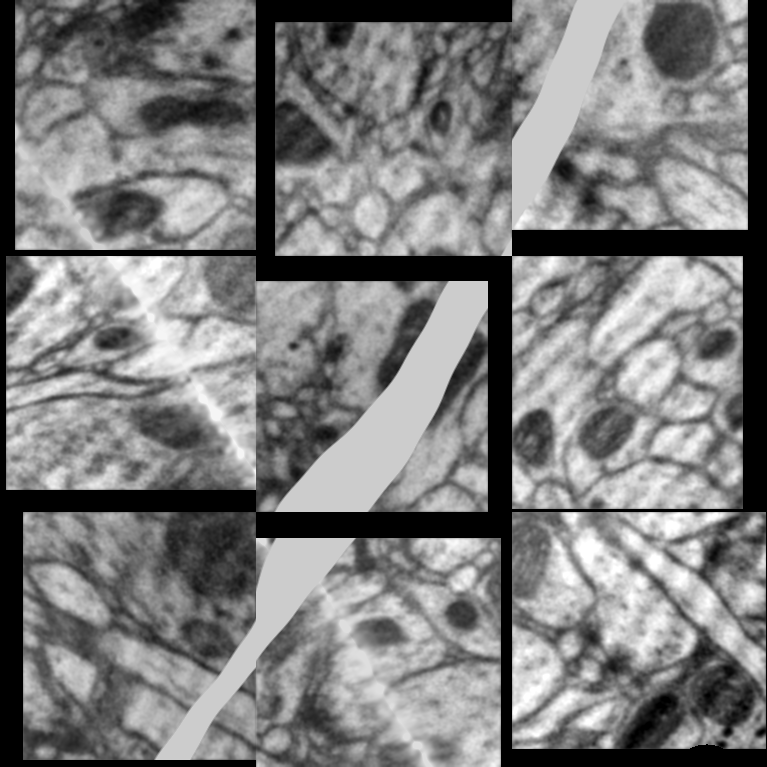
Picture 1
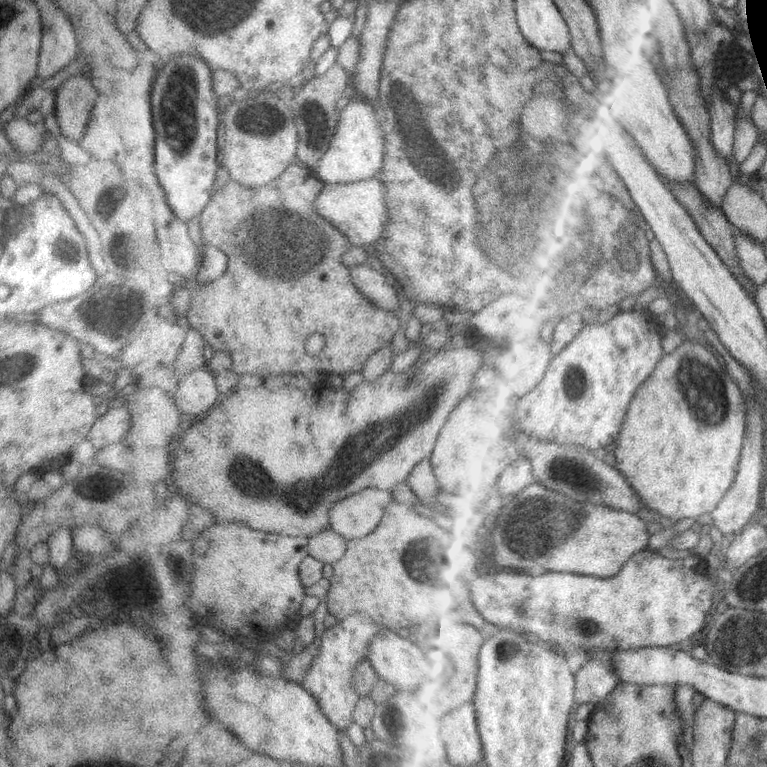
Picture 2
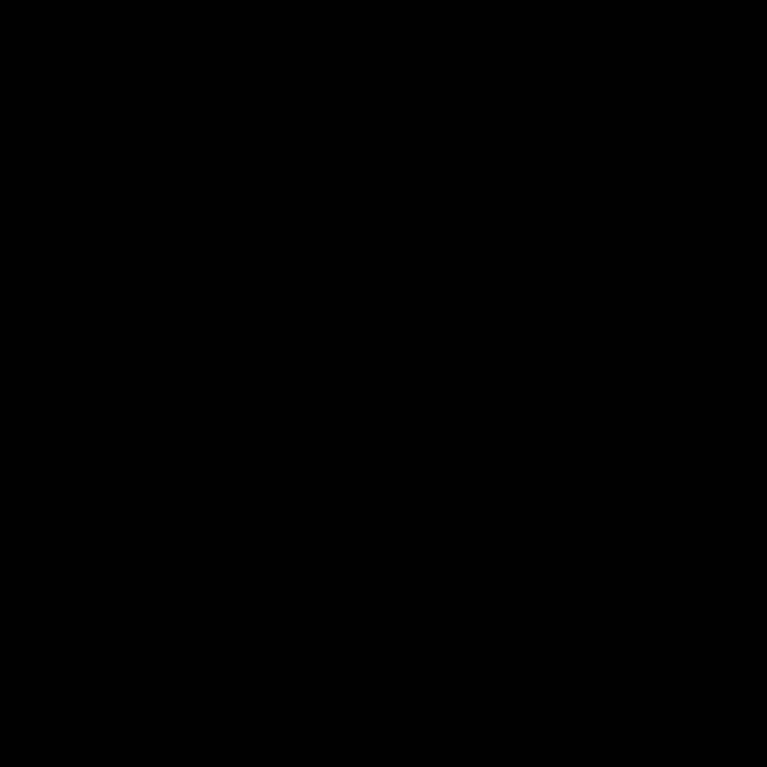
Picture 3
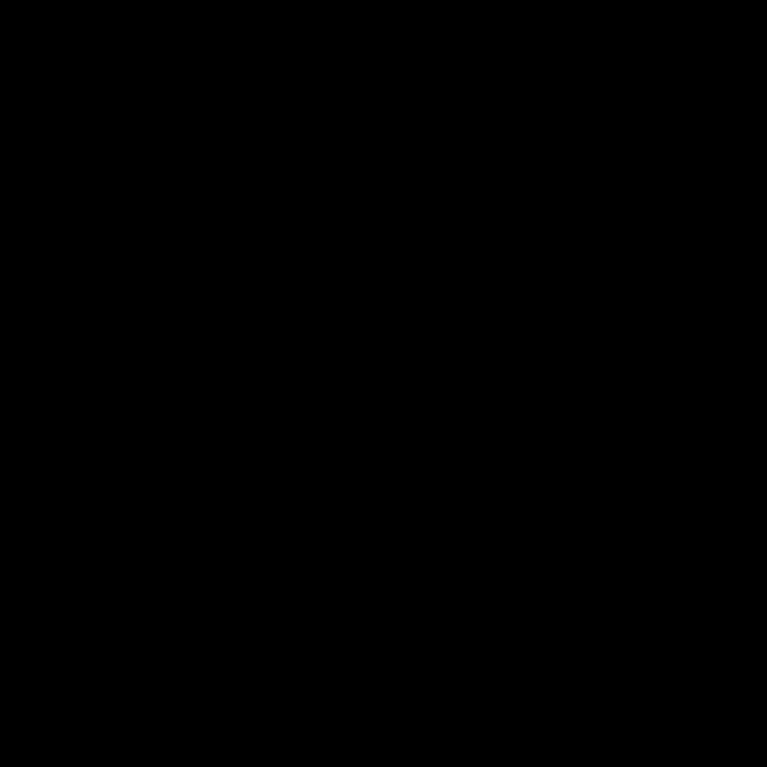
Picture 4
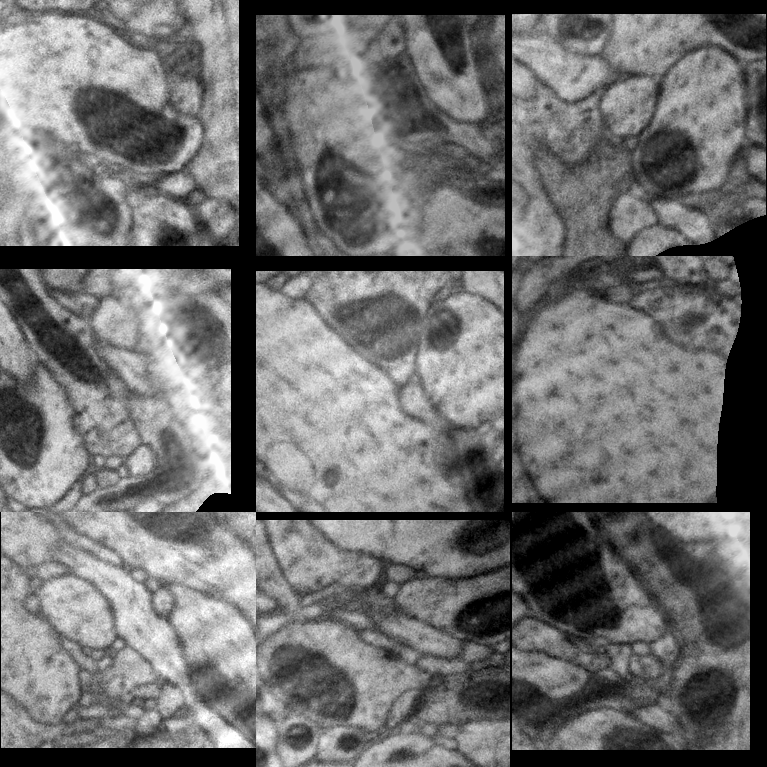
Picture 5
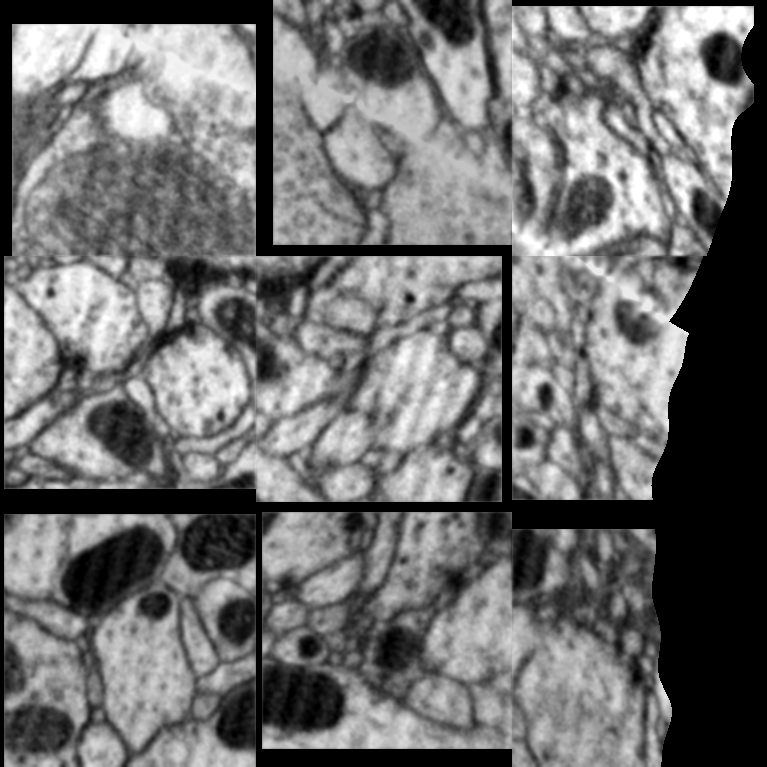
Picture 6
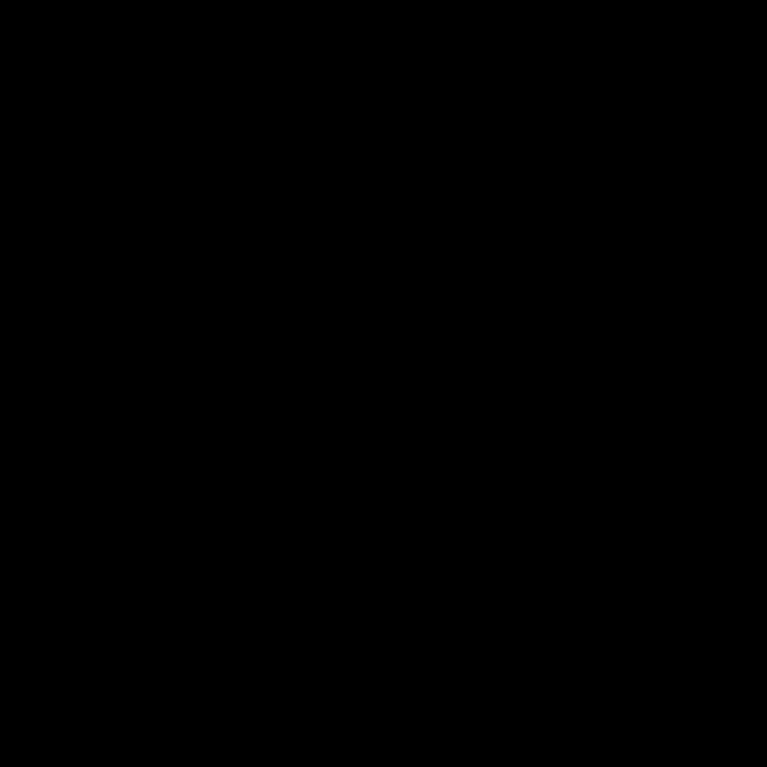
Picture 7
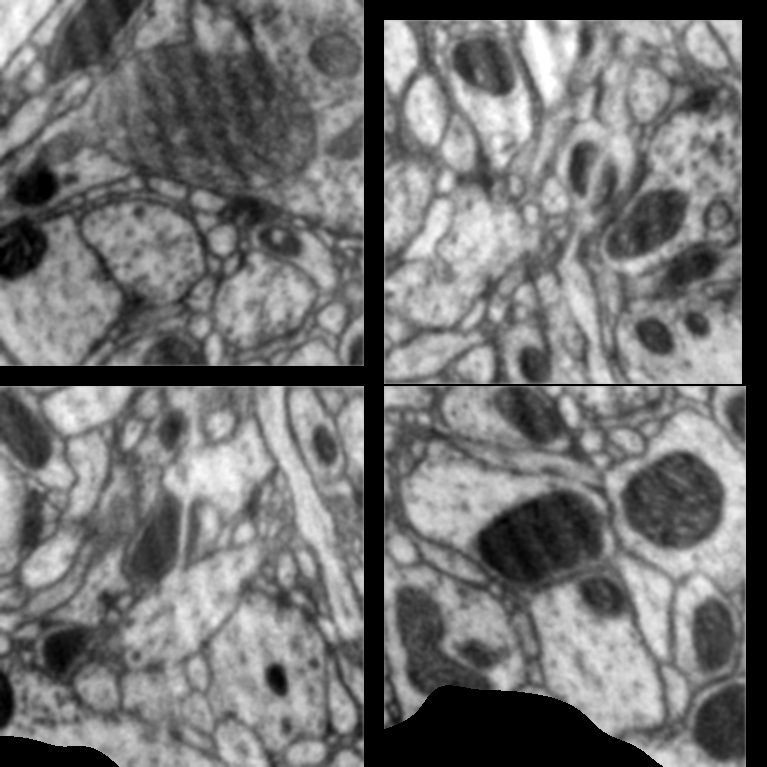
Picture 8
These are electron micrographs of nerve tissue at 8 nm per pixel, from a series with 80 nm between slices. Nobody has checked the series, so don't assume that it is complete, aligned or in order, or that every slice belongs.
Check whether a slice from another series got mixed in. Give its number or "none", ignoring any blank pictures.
5

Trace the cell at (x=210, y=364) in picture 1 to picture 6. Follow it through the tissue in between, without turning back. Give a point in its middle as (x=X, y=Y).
(x=356, y=155)

